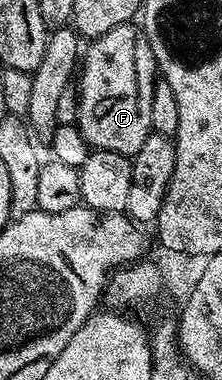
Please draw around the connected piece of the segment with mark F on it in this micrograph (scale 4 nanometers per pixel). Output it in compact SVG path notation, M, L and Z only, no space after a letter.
M128 23L118 25L105 35L94 38L91 45L86 46L81 57L81 72L77 77L77 92L79 95L79 120L77 122L81 135L86 139L91 149L117 151L121 155L132 158L137 151L141 151L141 143L153 131L151 116L153 115L153 91L157 80L157 66L155 56L149 47L147 37L142 28Z

